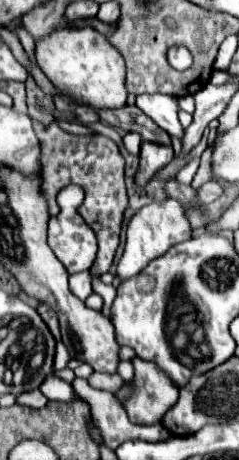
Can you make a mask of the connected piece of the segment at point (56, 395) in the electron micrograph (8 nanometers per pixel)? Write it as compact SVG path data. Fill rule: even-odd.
M50 373L46 379L44 379L44 385L40 385L40 391L50 399L50 401L68 401L68 399L74 399L72 395L74 389L70 383L66 383L64 379L60 379L58 375Z

